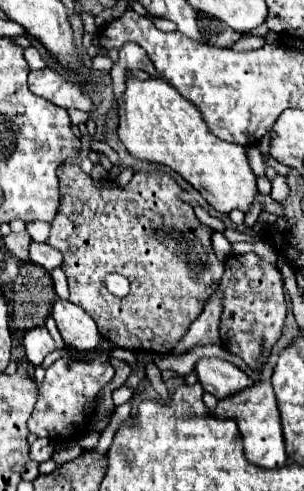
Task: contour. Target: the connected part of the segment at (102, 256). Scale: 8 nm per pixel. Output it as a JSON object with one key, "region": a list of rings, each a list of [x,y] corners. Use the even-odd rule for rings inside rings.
{"region":[[[64,162],[64,164],[58,166],[58,180],[60,180],[60,206],[58,206],[56,218],[52,220],[52,232],[50,232],[48,244],[52,244],[54,248],[60,248],[60,252],[64,252],[62,270],[64,270],[64,274],[66,274],[66,278],[68,278],[68,286],[70,286],[70,298],[68,298],[68,300],[72,300],[74,304],[80,304],[80,306],[96,320],[100,334],[102,334],[106,340],[110,340],[112,344],[116,344],[116,346],[120,346],[120,348],[126,348],[126,350],[132,350],[132,352],[140,352],[140,350],[142,350],[142,352],[170,354],[170,352],[176,348],[176,340],[180,340],[180,338],[188,332],[190,324],[200,316],[200,312],[202,312],[202,308],[204,308],[204,304],[206,304],[206,298],[214,292],[214,288],[216,288],[216,284],[220,282],[220,276],[222,276],[222,272],[224,272],[224,264],[214,256],[214,250],[212,250],[212,240],[210,240],[210,238],[212,238],[214,230],[208,228],[208,226],[204,226],[204,224],[196,218],[192,206],[188,206],[188,204],[180,198],[180,194],[182,194],[184,190],[176,184],[176,180],[174,180],[172,176],[168,176],[166,172],[160,172],[160,170],[156,170],[156,172],[152,172],[152,170],[134,172],[134,178],[130,180],[128,186],[118,186],[116,182],[108,182],[108,180],[104,180],[104,182],[94,182],[90,174],[84,174],[84,172],[80,170],[80,166],[72,164],[72,162]],[[112,272],[122,274],[122,276],[126,276],[126,278],[130,280],[130,288],[132,288],[132,290],[130,290],[130,294],[128,294],[126,298],[116,298],[114,294],[110,294],[110,292],[106,290],[104,278],[106,278],[106,274],[112,274]]]}

